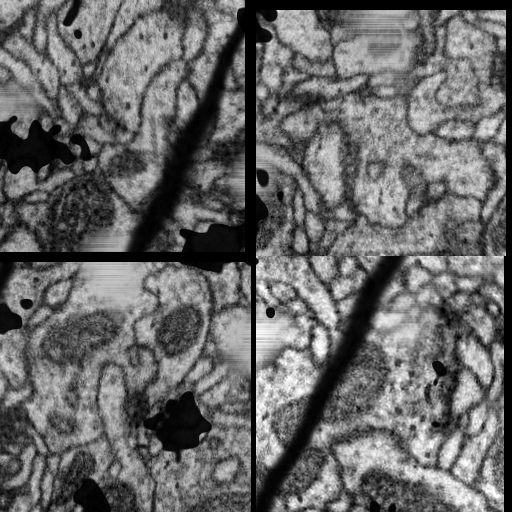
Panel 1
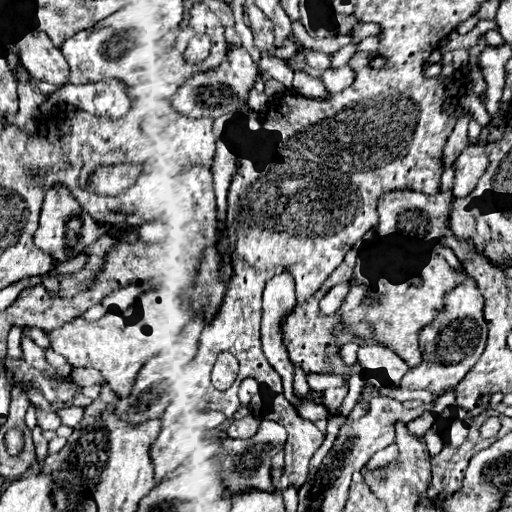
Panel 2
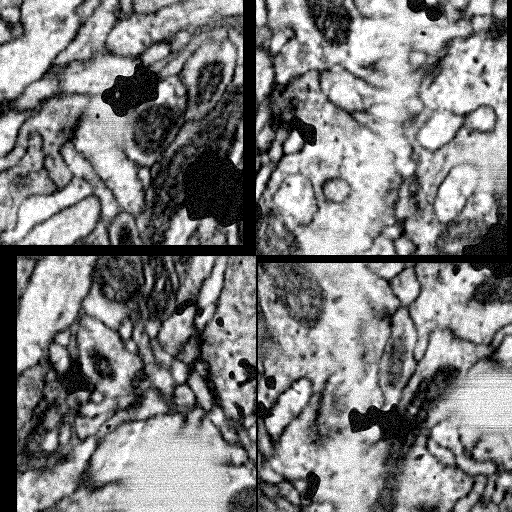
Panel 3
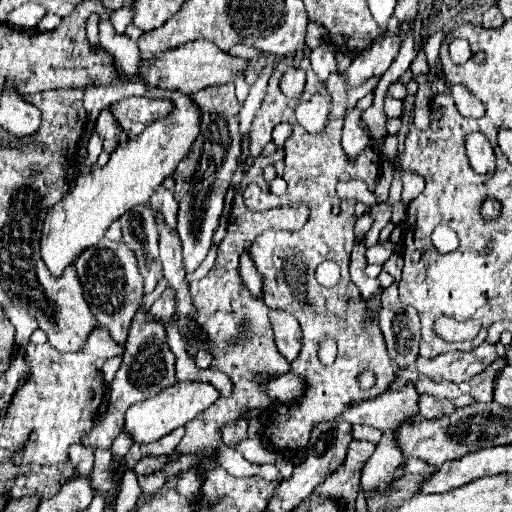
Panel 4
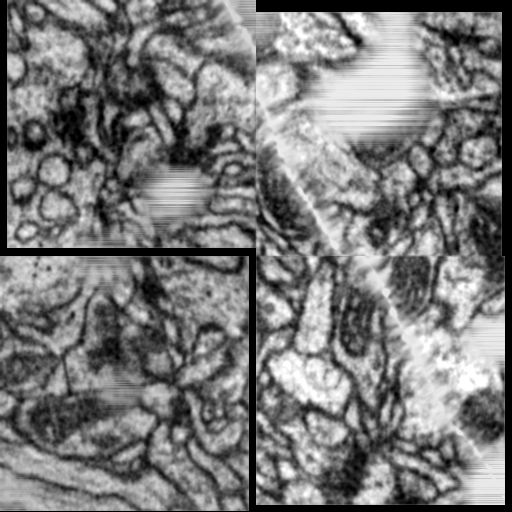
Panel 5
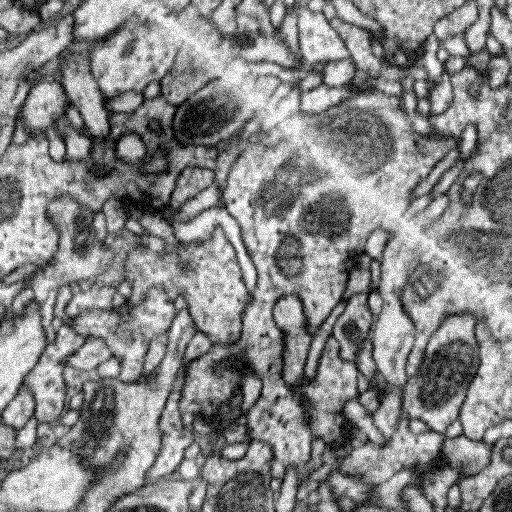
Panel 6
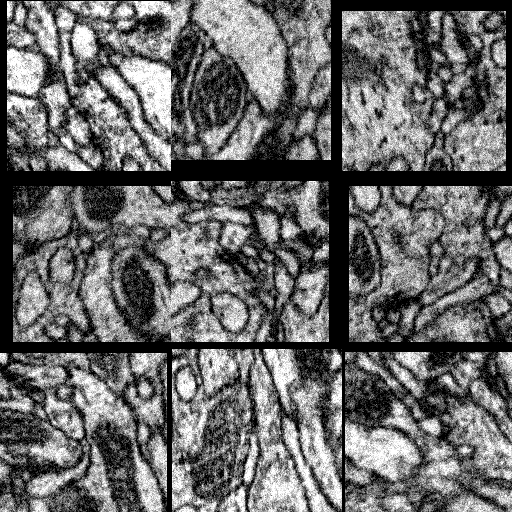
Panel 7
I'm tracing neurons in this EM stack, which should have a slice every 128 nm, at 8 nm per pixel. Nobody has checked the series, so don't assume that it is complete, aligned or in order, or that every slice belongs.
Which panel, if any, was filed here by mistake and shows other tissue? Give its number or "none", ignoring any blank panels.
none

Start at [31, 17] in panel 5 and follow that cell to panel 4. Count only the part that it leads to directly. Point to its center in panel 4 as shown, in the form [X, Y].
[493, 19]

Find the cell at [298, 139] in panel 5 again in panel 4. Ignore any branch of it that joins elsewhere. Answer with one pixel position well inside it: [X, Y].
[100, 197]

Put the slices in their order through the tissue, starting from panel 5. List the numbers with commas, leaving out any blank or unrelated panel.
5, 4, 7, 3, 6, 2, 1

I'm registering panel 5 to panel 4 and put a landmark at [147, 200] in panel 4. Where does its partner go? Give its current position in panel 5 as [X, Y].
[362, 224]

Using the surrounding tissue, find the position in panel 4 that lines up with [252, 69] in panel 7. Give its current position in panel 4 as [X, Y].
[67, 262]

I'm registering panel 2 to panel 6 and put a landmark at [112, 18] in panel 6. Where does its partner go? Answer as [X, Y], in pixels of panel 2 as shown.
[100, 19]

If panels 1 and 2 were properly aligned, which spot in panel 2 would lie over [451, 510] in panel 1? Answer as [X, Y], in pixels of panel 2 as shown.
[462, 235]

